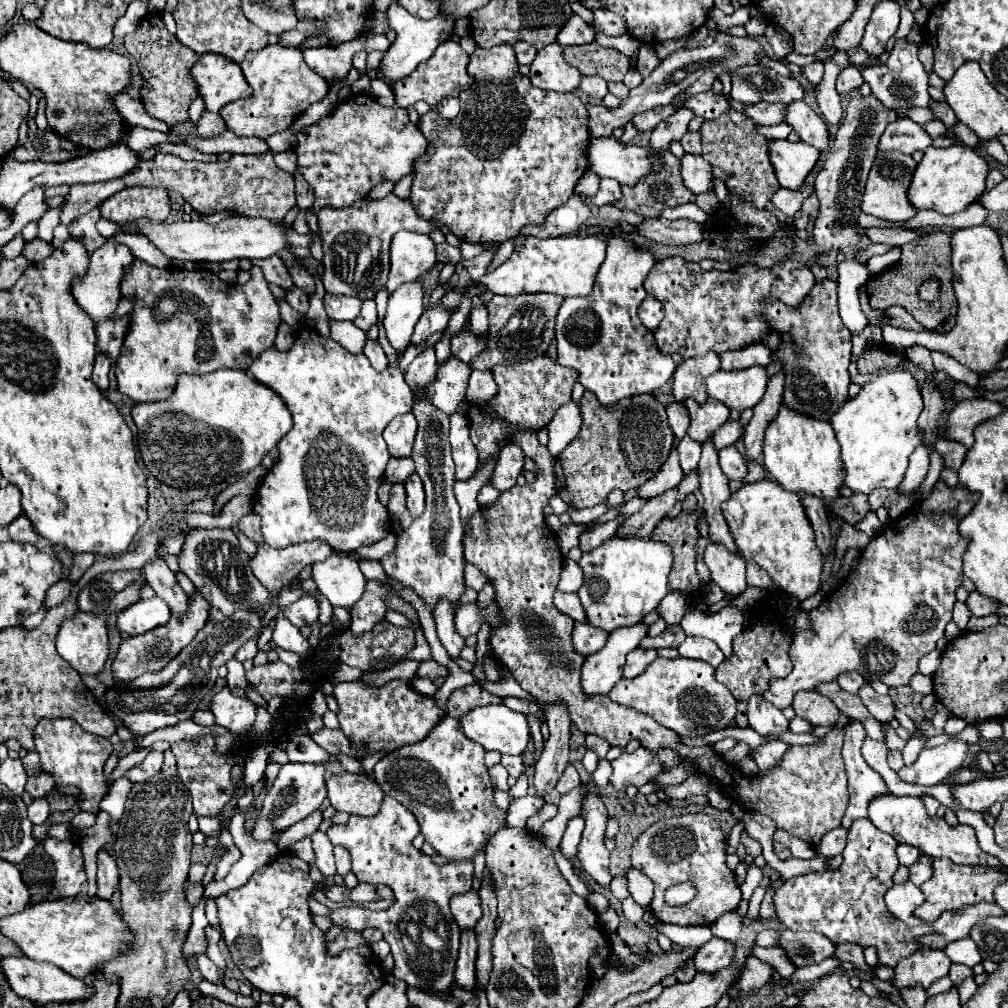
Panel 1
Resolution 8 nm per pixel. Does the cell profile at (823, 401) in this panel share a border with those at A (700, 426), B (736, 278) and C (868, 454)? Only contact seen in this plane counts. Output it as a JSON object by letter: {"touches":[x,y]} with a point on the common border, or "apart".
{"A":"apart","B":{"touches":[784,303]},"C":{"touches":[837,408]}}

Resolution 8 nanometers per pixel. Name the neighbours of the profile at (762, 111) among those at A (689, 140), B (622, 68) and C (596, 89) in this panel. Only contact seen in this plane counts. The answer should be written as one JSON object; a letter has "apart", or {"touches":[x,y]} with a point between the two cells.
{"A":"apart","B":"apart","C":"apart"}

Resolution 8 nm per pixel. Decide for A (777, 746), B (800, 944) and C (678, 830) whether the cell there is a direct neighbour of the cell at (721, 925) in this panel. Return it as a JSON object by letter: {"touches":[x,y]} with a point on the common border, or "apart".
{"A":"apart","B":"apart","C":{"touches":[721,915]}}

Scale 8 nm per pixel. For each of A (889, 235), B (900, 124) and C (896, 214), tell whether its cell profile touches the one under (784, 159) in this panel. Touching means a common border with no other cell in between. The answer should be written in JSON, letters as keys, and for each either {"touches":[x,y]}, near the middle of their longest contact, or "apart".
{"A":"apart","B":"apart","C":"apart"}

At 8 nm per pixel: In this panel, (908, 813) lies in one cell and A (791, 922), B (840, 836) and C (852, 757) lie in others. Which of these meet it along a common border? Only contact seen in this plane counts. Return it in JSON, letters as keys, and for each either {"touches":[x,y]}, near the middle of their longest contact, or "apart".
{"A":{"touches":[880,830]},"B":"apart","C":{"touches":[872,799]}}

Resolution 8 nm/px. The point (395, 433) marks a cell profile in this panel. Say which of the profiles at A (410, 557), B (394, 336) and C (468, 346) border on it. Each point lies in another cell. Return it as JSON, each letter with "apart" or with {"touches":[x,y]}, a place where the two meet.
{"A":{"touches":[415,432]},"B":"apart","C":"apart"}

